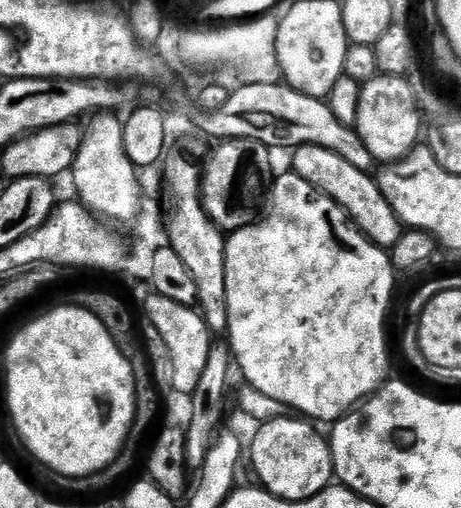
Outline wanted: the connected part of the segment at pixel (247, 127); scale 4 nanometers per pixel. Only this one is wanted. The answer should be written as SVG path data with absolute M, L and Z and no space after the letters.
M250 84L231 91L225 106L216 112L203 113L198 120L199 131L214 137L214 140L248 137L262 142L269 149L288 147L297 149L302 145L320 145L332 150L350 162L352 166L371 173L376 161L366 149L355 129L338 122L327 101L304 95L287 84Z

